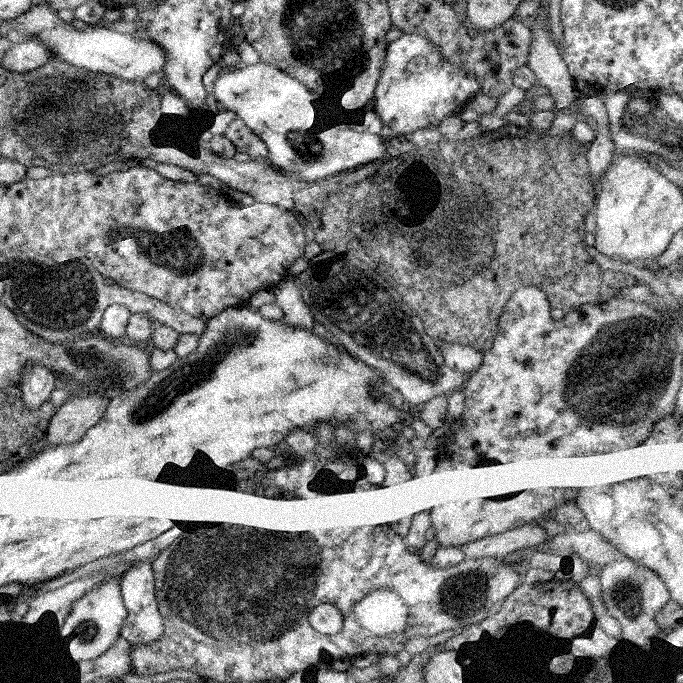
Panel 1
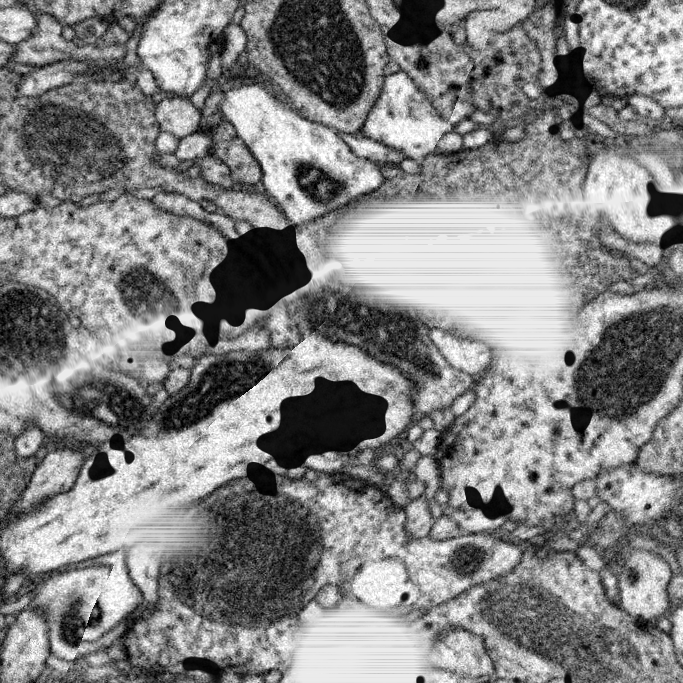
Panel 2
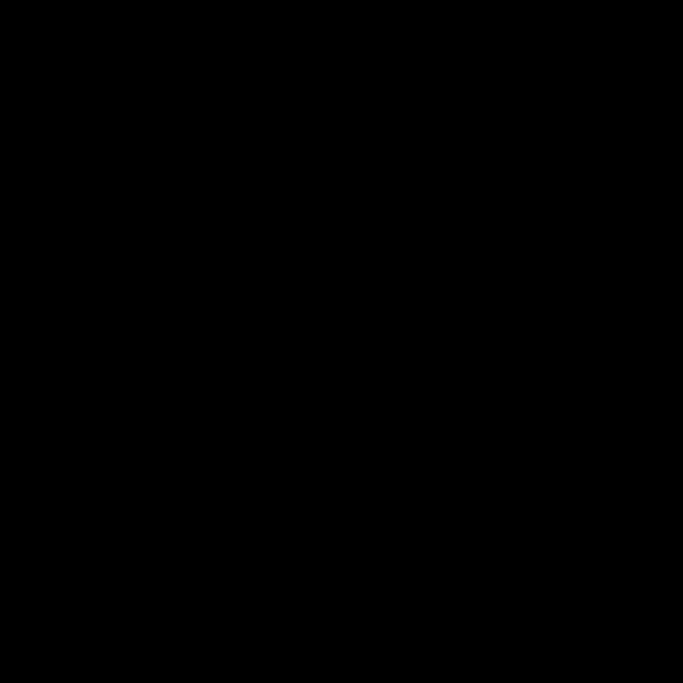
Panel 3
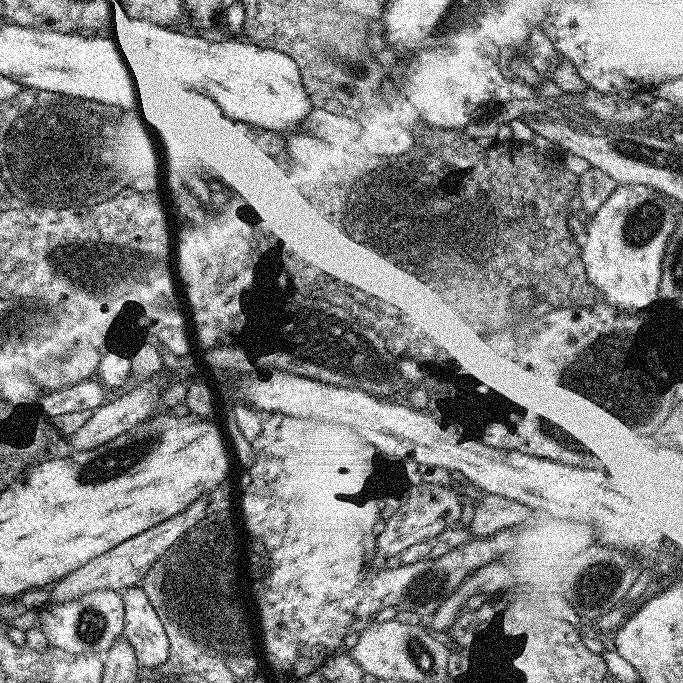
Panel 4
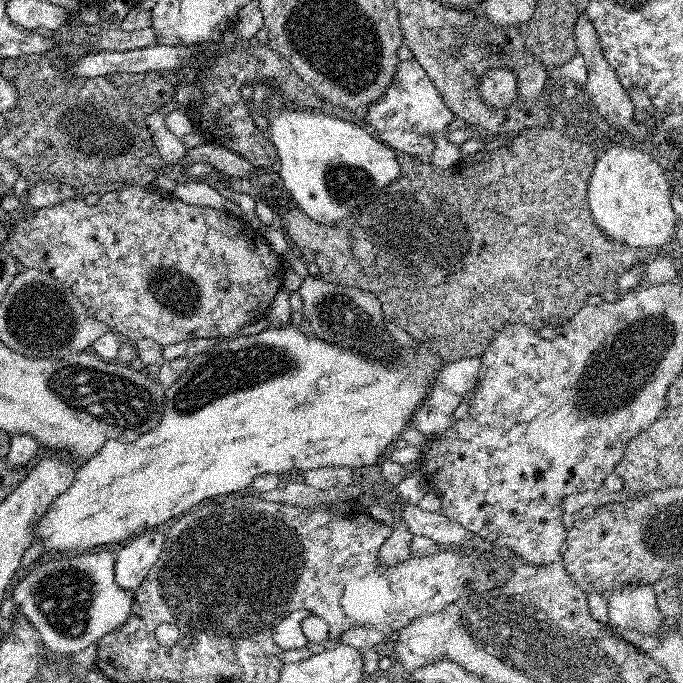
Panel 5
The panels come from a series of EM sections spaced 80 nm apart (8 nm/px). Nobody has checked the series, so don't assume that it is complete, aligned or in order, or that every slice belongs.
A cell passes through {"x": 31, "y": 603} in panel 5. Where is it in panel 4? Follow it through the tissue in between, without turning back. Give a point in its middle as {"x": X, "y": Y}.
{"x": 92, "y": 624}

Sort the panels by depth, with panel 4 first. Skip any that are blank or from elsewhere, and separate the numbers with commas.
4, 1, 2, 5

